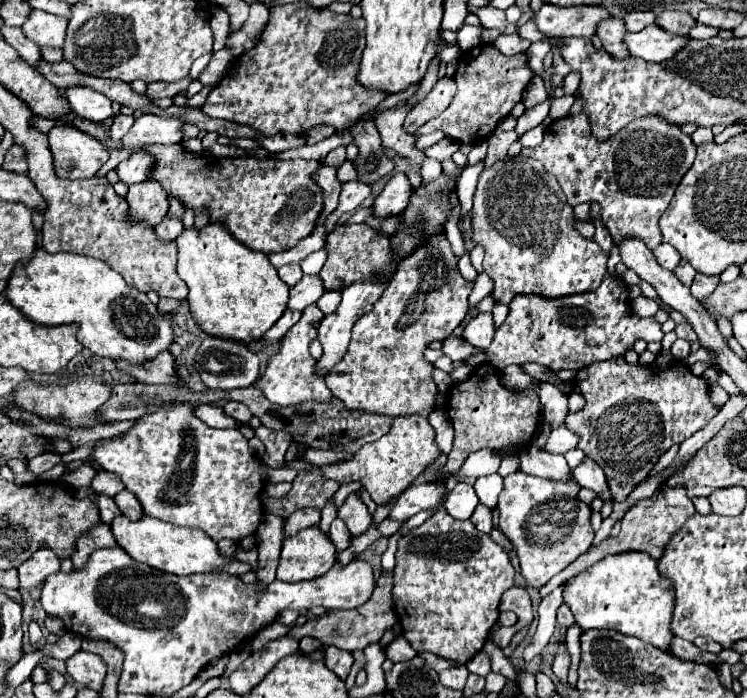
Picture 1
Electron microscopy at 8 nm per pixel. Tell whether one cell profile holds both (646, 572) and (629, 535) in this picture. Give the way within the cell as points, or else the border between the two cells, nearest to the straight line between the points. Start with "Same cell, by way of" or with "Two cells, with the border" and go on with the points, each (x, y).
Two cells, with the border (567, 581), (581, 574), (590, 566), (602, 560), (602, 558), (612, 554), (647, 552), (657, 561)

